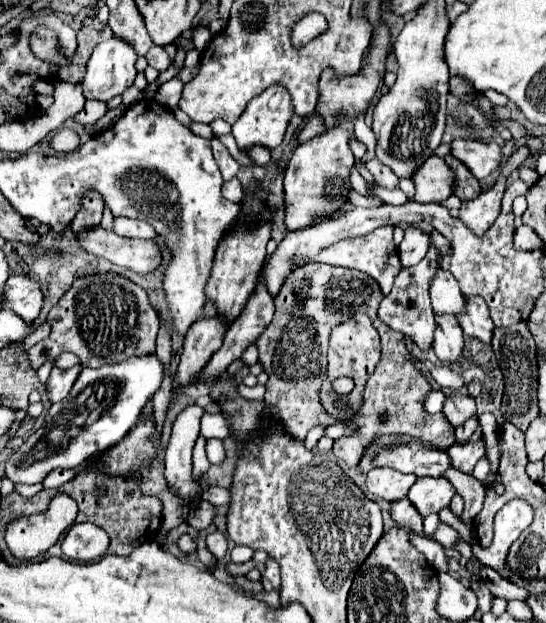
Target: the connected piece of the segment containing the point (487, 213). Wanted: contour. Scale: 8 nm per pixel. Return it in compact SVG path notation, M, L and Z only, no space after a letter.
M518 150L502 164L502 170L500 170L500 176L496 178L496 184L488 190L484 190L478 198L470 200L470 202L462 202L460 206L460 220L474 232L474 234L484 234L492 224L494 220L498 218L500 214L500 202L502 202L502 196L504 196L504 188L506 188L506 180L508 176L522 164L518 162L524 158L518 158Z

